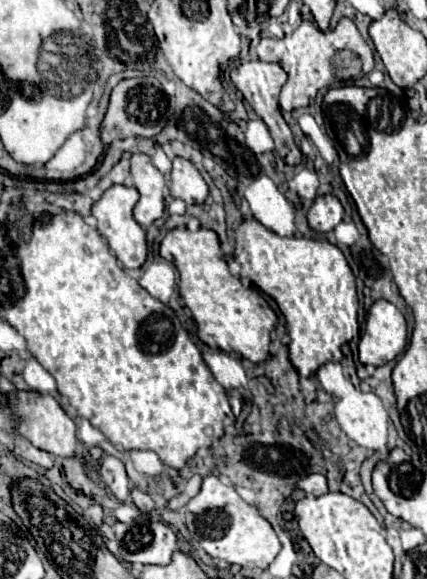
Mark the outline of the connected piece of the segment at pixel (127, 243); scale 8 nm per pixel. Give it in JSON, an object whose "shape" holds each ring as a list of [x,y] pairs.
{"shape":[[[113,184],[103,192],[103,196],[93,204],[91,214],[97,220],[97,230],[99,234],[109,242],[109,248],[115,252],[117,260],[125,268],[141,268],[141,264],[147,258],[147,242],[145,242],[145,232],[143,228],[135,222],[131,210],[139,200],[137,188],[127,188],[123,184]]]}

